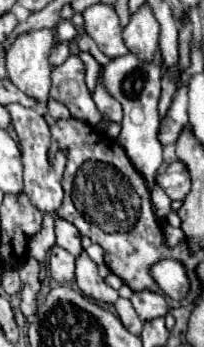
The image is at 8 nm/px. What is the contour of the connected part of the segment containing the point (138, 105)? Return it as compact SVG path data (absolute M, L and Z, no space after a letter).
M127 53L123 57L111 59L105 65L103 83L123 107L121 133L117 137L117 143L127 151L127 157L131 159L133 167L143 175L145 183L153 185L157 169L163 163L163 147L157 139L161 123L161 117L157 113L157 101L161 93L161 65L157 61L139 61L137 57L131 57L131 53Z

